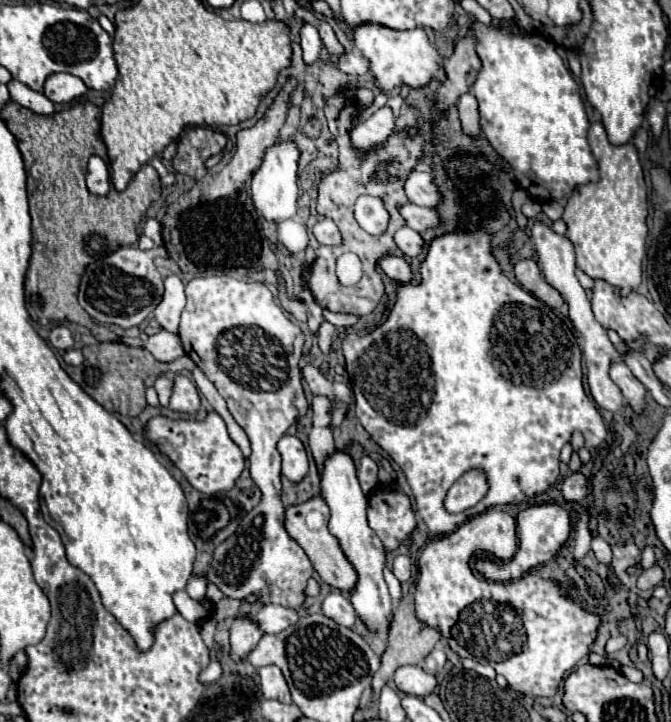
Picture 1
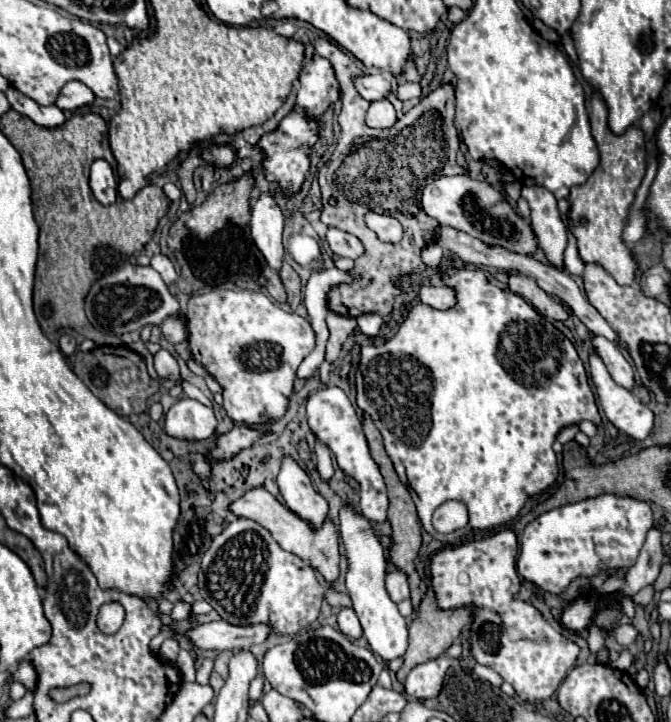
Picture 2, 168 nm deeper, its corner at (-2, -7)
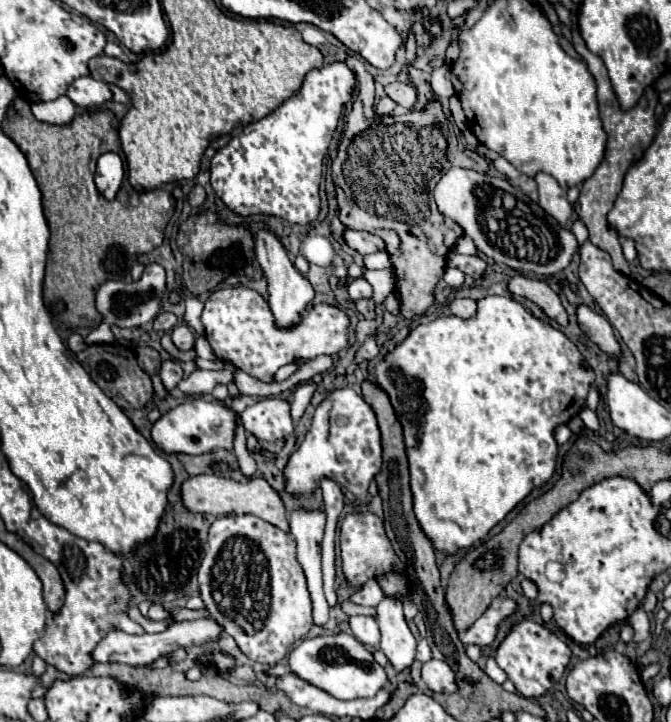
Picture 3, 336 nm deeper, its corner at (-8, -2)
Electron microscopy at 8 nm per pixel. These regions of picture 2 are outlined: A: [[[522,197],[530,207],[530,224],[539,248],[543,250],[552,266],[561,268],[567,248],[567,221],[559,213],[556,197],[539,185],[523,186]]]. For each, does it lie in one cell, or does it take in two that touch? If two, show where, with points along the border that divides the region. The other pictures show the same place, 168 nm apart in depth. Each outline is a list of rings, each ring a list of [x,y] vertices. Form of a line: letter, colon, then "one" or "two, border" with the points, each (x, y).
A: one

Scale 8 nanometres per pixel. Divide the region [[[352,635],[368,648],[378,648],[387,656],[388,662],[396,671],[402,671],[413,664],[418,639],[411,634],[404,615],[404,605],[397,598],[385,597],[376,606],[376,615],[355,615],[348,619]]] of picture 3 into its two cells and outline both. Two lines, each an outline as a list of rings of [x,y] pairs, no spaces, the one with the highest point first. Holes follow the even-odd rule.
[[[385,597],[376,606],[375,620],[380,630],[378,649],[387,656],[396,671],[413,664],[418,639],[411,634],[404,615],[404,605],[397,598]]]
[[[355,615],[348,619],[352,635],[368,648],[377,648],[380,643],[380,630],[373,616]]]

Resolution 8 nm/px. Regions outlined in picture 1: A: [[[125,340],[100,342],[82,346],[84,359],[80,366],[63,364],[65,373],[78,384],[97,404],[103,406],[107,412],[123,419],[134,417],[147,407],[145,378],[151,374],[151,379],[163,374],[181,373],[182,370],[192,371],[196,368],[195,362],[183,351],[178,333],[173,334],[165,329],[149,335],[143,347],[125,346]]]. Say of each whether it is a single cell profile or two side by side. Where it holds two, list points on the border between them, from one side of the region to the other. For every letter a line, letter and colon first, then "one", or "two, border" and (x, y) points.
A: two, border (141, 347), (146, 348), (159, 361), (171, 361), (179, 357), (183, 352)

